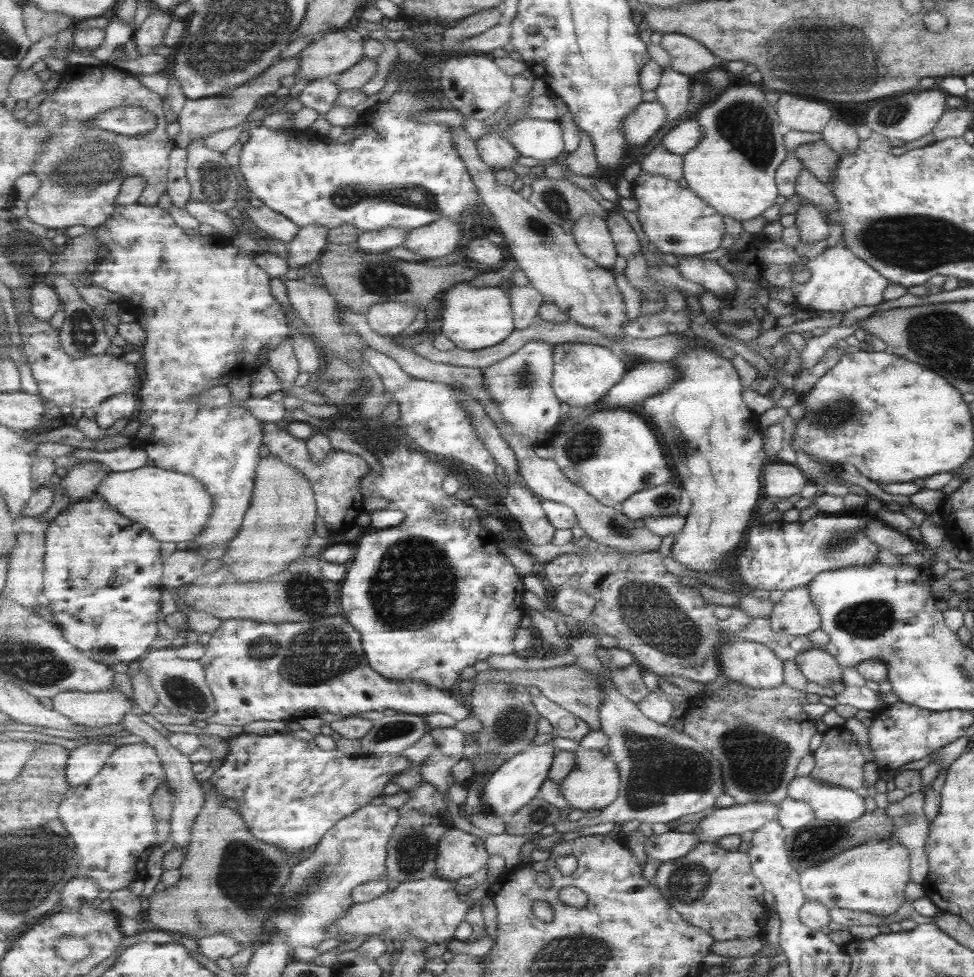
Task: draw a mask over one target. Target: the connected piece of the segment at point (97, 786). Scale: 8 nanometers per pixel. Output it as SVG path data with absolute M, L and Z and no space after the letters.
M148 743L124 746L109 758L103 771L89 783L76 787L60 810L71 837L77 843L77 853L81 858L80 877L95 878L102 890L118 892L136 880L148 878L148 860L152 850L159 846L157 818L153 809L154 793L168 783L165 763L158 754L157 747Z

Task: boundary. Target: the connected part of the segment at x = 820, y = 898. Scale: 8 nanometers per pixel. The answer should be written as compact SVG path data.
M876 838L848 850L839 851L821 865L799 873L805 899L817 901L826 908L867 912L890 916L904 906L904 889L909 880L909 850L896 838Z

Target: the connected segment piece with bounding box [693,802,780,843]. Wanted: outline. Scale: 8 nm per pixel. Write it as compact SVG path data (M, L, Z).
M747 803L730 806L729 808L715 807L707 810L693 834L699 836L701 842L714 842L724 837L734 836L756 830L765 822L777 818L780 805L772 803Z

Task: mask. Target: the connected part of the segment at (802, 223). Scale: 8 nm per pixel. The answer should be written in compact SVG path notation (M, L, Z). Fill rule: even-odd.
M802 205L795 214L795 227L802 242L818 242L828 238L827 214L816 205Z

